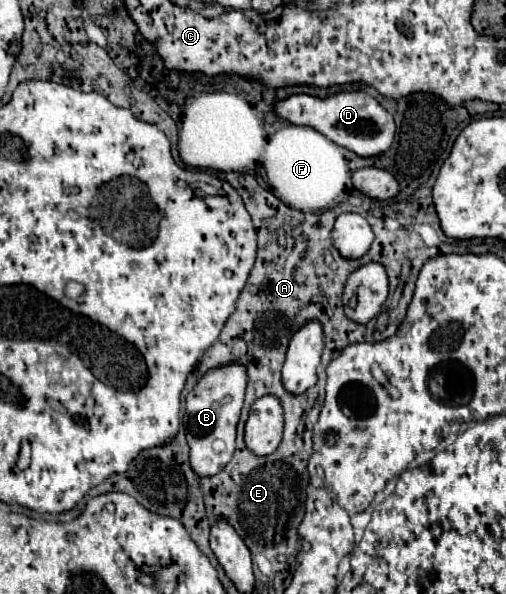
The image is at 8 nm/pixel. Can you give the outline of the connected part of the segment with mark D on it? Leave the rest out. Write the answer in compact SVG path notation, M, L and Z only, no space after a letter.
M339 92L325 100L313 98L307 94L297 94L287 100L277 102L277 114L293 124L313 126L321 134L325 134L335 144L355 152L357 156L379 156L387 152L393 144L395 122L393 116L369 94L365 92Z

